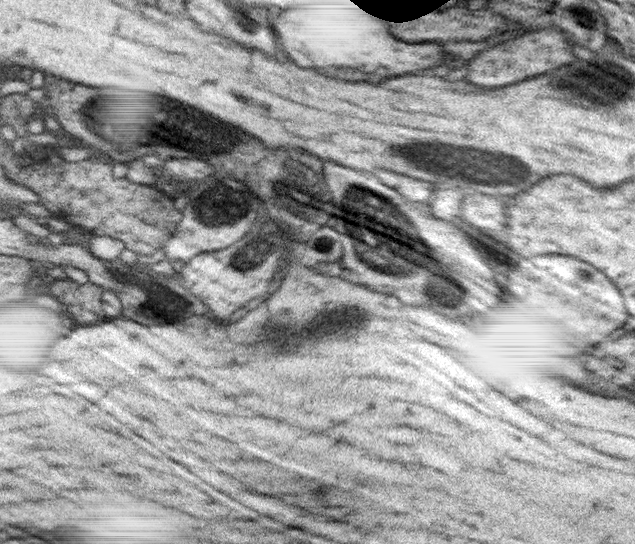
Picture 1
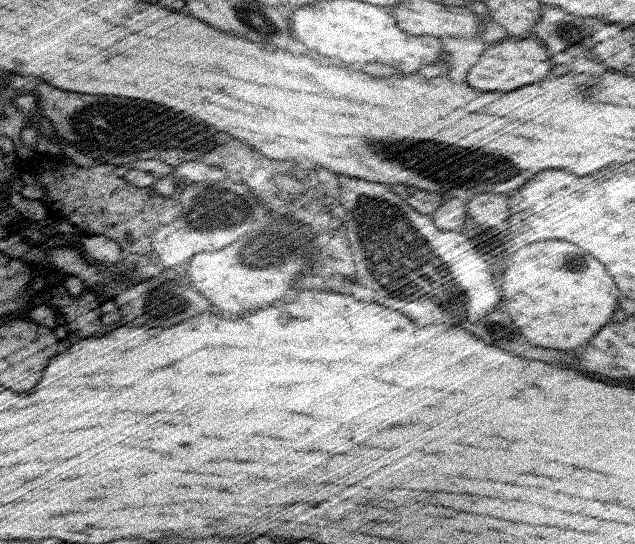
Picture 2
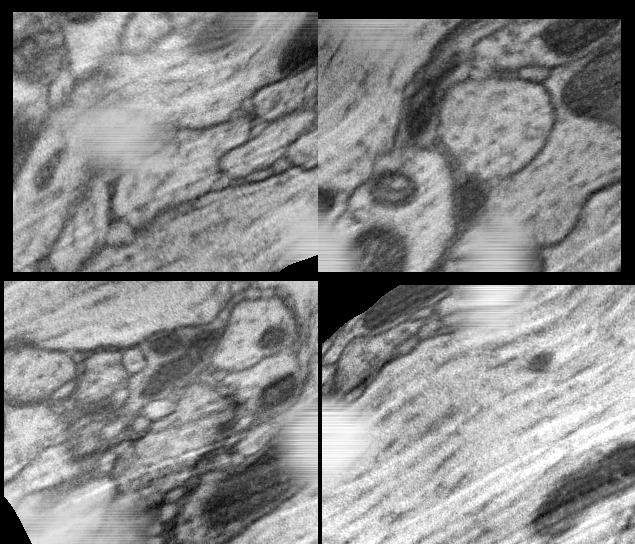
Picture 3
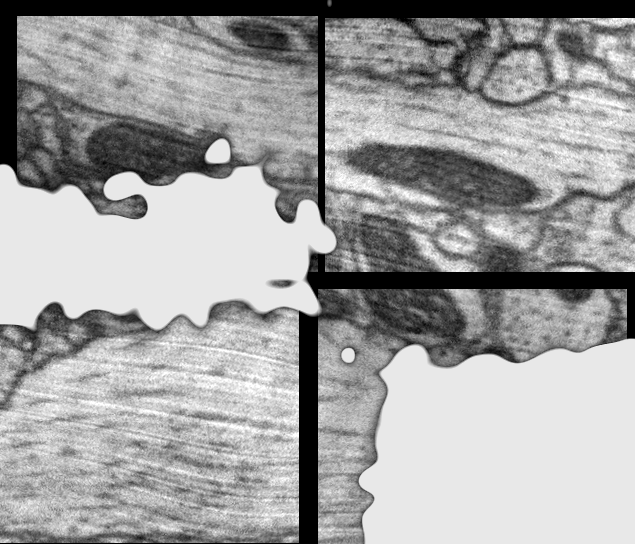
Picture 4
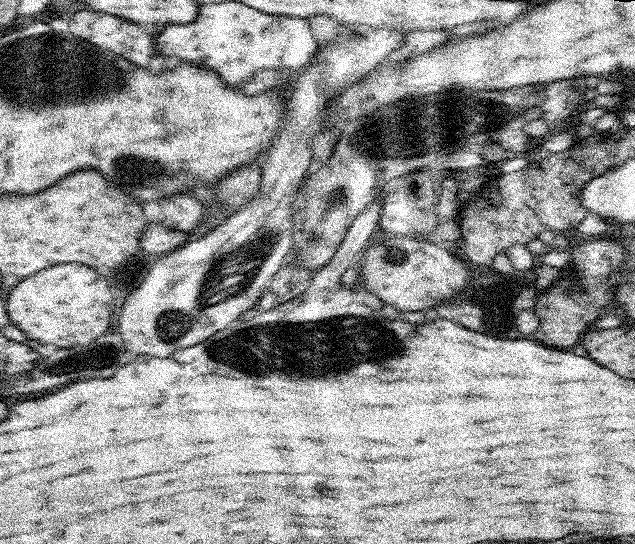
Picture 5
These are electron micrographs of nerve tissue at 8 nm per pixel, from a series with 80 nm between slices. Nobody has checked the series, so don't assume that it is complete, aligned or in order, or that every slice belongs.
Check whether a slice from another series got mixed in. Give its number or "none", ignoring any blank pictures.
none

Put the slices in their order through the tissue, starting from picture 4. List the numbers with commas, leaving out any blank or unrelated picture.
4, 2, 1, 3, 5

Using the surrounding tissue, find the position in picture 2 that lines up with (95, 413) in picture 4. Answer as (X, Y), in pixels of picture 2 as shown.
(122, 408)

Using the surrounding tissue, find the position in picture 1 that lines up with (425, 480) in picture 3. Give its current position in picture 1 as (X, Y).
(168, 448)

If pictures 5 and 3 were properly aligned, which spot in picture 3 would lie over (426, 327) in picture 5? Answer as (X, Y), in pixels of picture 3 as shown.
(213, 306)

